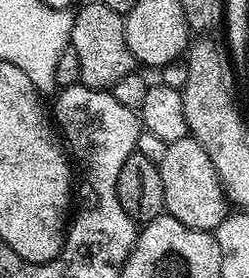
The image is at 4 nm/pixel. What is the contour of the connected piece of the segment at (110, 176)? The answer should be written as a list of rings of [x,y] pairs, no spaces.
[[[64,85],[56,103],[59,121],[66,126],[79,126],[79,130],[83,130],[83,138],[87,138],[87,150],[95,154],[95,158],[91,158],[91,174],[95,174],[95,190],[99,190],[99,198],[103,198],[103,210],[95,210],[90,215],[91,234],[83,238],[79,258],[130,259],[137,243],[137,224],[133,219],[127,222],[130,215],[123,218],[126,214],[123,204],[115,202],[115,194],[119,190],[111,190],[111,186],[119,186],[121,168],[128,156],[136,153],[141,137],[140,115],[132,107],[121,104],[114,93],[90,90],[87,86]]]

